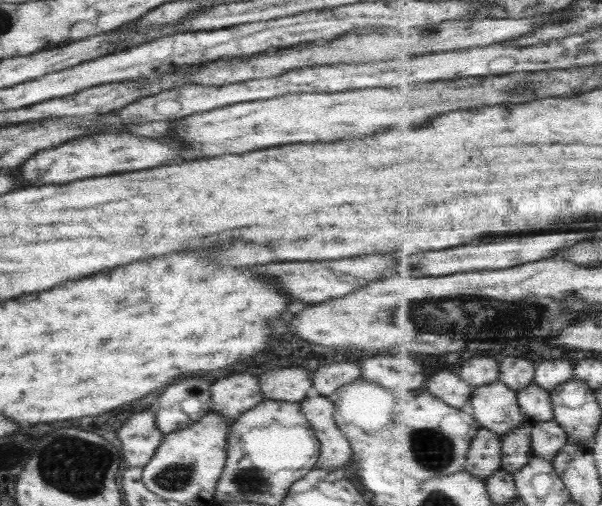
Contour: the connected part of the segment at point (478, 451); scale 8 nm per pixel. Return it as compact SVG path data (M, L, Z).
M481 426L468 455L467 470L481 479L489 479L504 466L503 436Z

